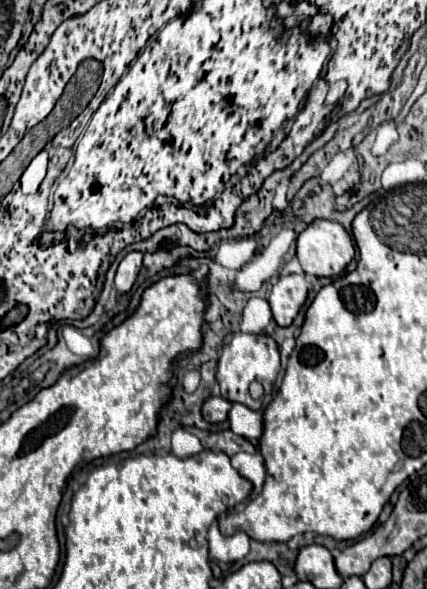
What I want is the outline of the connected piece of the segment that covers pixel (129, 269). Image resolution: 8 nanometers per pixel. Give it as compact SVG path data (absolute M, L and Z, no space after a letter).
M131 251L119 263L119 269L117 269L117 275L115 275L115 289L117 289L117 293L125 295L125 293L131 291L131 287L133 287L133 283L137 279L137 273L141 269L141 261L143 261L143 255Z

